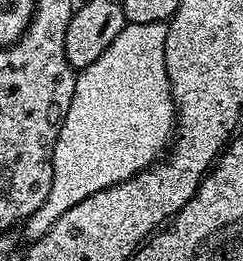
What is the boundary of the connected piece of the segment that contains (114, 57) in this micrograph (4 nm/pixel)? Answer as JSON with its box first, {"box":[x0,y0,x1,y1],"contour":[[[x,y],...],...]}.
{"box":[22,23,176,242],"contour":[[[165,23],[125,24],[118,39],[94,59],[91,67],[77,72],[74,99],[70,99],[70,111],[66,111],[52,156],[50,195],[22,225],[29,242],[46,235],[74,203],[82,203],[82,199],[138,175],[165,156],[176,128],[176,104],[172,102],[172,88],[164,66],[165,32]]]}

